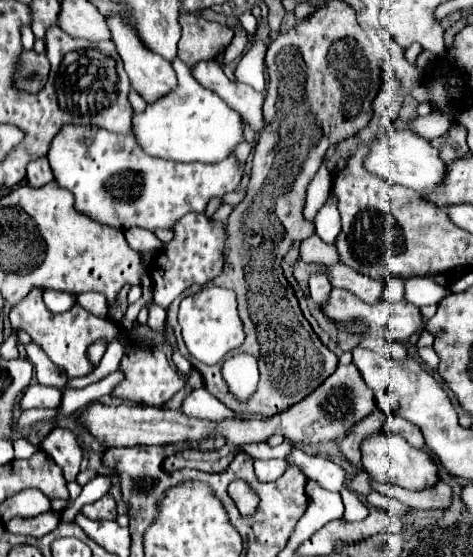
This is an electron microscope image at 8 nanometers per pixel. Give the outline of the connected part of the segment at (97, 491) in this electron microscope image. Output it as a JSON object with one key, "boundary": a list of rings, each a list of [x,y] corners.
{"boundary":[[[100,474],[100,476],[96,476],[94,480],[90,480],[90,482],[82,488],[82,494],[80,494],[74,502],[70,502],[70,508],[68,508],[66,512],[62,512],[62,520],[66,518],[68,522],[74,522],[76,512],[78,512],[84,504],[96,502],[96,500],[100,500],[102,496],[106,496],[108,490],[110,490],[110,486],[112,486],[112,478],[106,476],[106,474]]]}

